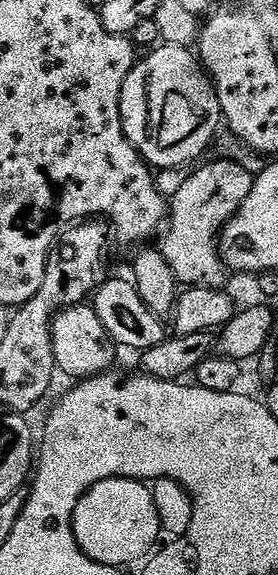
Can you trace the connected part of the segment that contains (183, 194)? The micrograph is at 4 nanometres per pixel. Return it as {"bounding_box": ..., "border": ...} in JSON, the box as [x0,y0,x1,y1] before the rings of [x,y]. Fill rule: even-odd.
{"bounding_box":[162,159,254,288],"border":[[[232,159],[199,167],[177,189],[173,199],[171,196],[170,218],[166,223],[168,232],[164,235],[162,254],[181,284],[219,288],[226,276],[226,268],[218,244],[232,218],[240,211],[240,206],[250,197],[254,175],[243,162],[235,163]]]}

